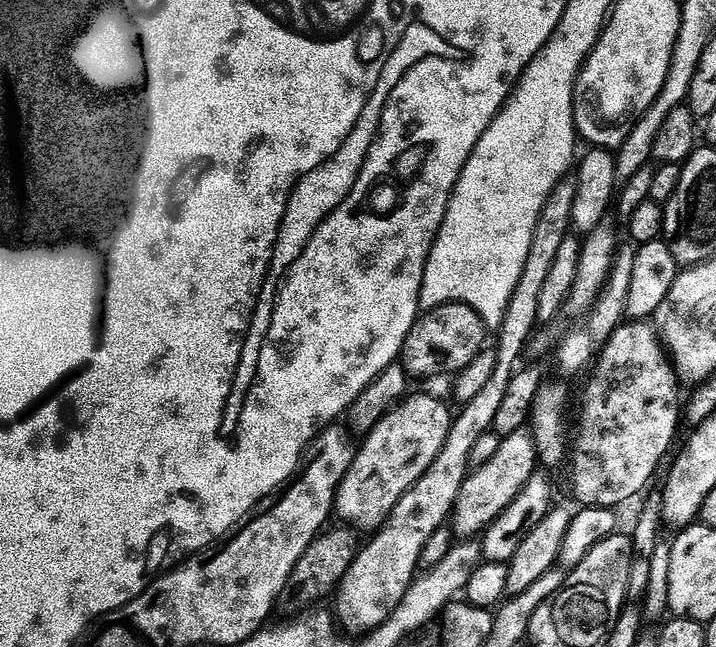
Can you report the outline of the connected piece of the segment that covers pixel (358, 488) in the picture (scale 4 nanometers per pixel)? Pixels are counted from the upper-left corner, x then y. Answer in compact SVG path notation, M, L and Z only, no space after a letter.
M411 396L395 405L374 425L370 432L372 437L365 442L356 465L352 472L350 468L340 486L338 512L353 525L383 525L397 511L396 503L400 504L405 494L426 475L447 442L454 412L436 396Z

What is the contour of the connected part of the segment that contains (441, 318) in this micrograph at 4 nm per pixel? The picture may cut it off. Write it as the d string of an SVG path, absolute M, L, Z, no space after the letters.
M455 303L430 313L425 320L423 317L410 330L404 343L402 363L413 377L440 376L443 372L459 374L464 368L479 361L480 351L488 340L489 325L469 304Z

